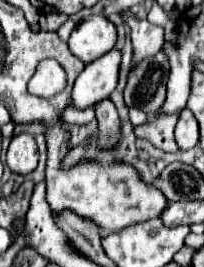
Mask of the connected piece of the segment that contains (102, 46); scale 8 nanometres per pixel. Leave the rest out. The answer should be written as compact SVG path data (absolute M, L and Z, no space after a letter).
M87 16L69 36L71 52L85 64L107 54L117 40L115 24L105 16Z

